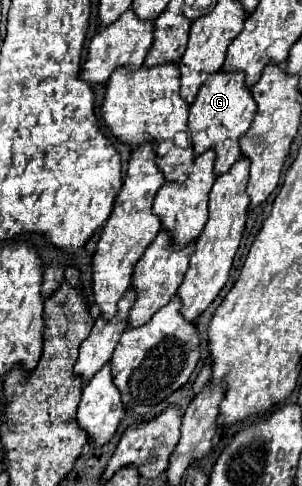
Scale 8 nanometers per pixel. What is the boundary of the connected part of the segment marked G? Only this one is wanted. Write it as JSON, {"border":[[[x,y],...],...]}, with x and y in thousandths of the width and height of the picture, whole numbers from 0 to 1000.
{"border":[[[712,148],[692,156],[679,177],[659,185],[652,206],[626,222],[626,272],[646,321],[712,309],[712,362],[765,350],[765,342],[798,325],[791,284],[825,267],[851,218],[838,210],[831,185],[811,177],[805,148]]]}

